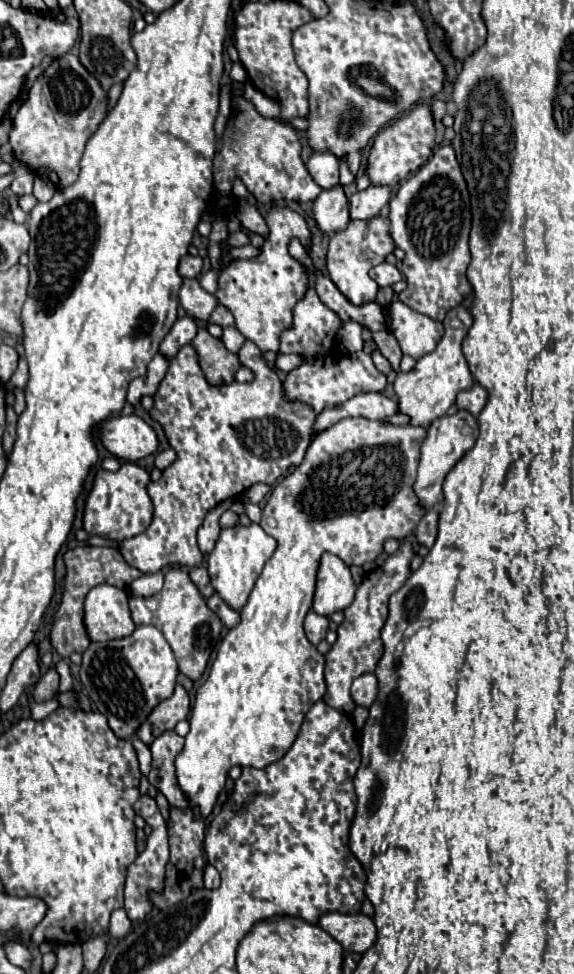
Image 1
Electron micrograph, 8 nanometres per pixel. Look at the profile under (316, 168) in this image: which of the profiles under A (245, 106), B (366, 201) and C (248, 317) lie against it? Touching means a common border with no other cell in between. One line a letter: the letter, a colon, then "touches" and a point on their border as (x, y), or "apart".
A: touches (312, 177)
B: apart
C: apart

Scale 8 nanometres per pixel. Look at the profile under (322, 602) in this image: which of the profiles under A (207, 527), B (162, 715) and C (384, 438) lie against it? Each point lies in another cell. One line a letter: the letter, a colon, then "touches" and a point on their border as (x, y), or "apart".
A: apart
B: apart
C: touches (318, 568)

